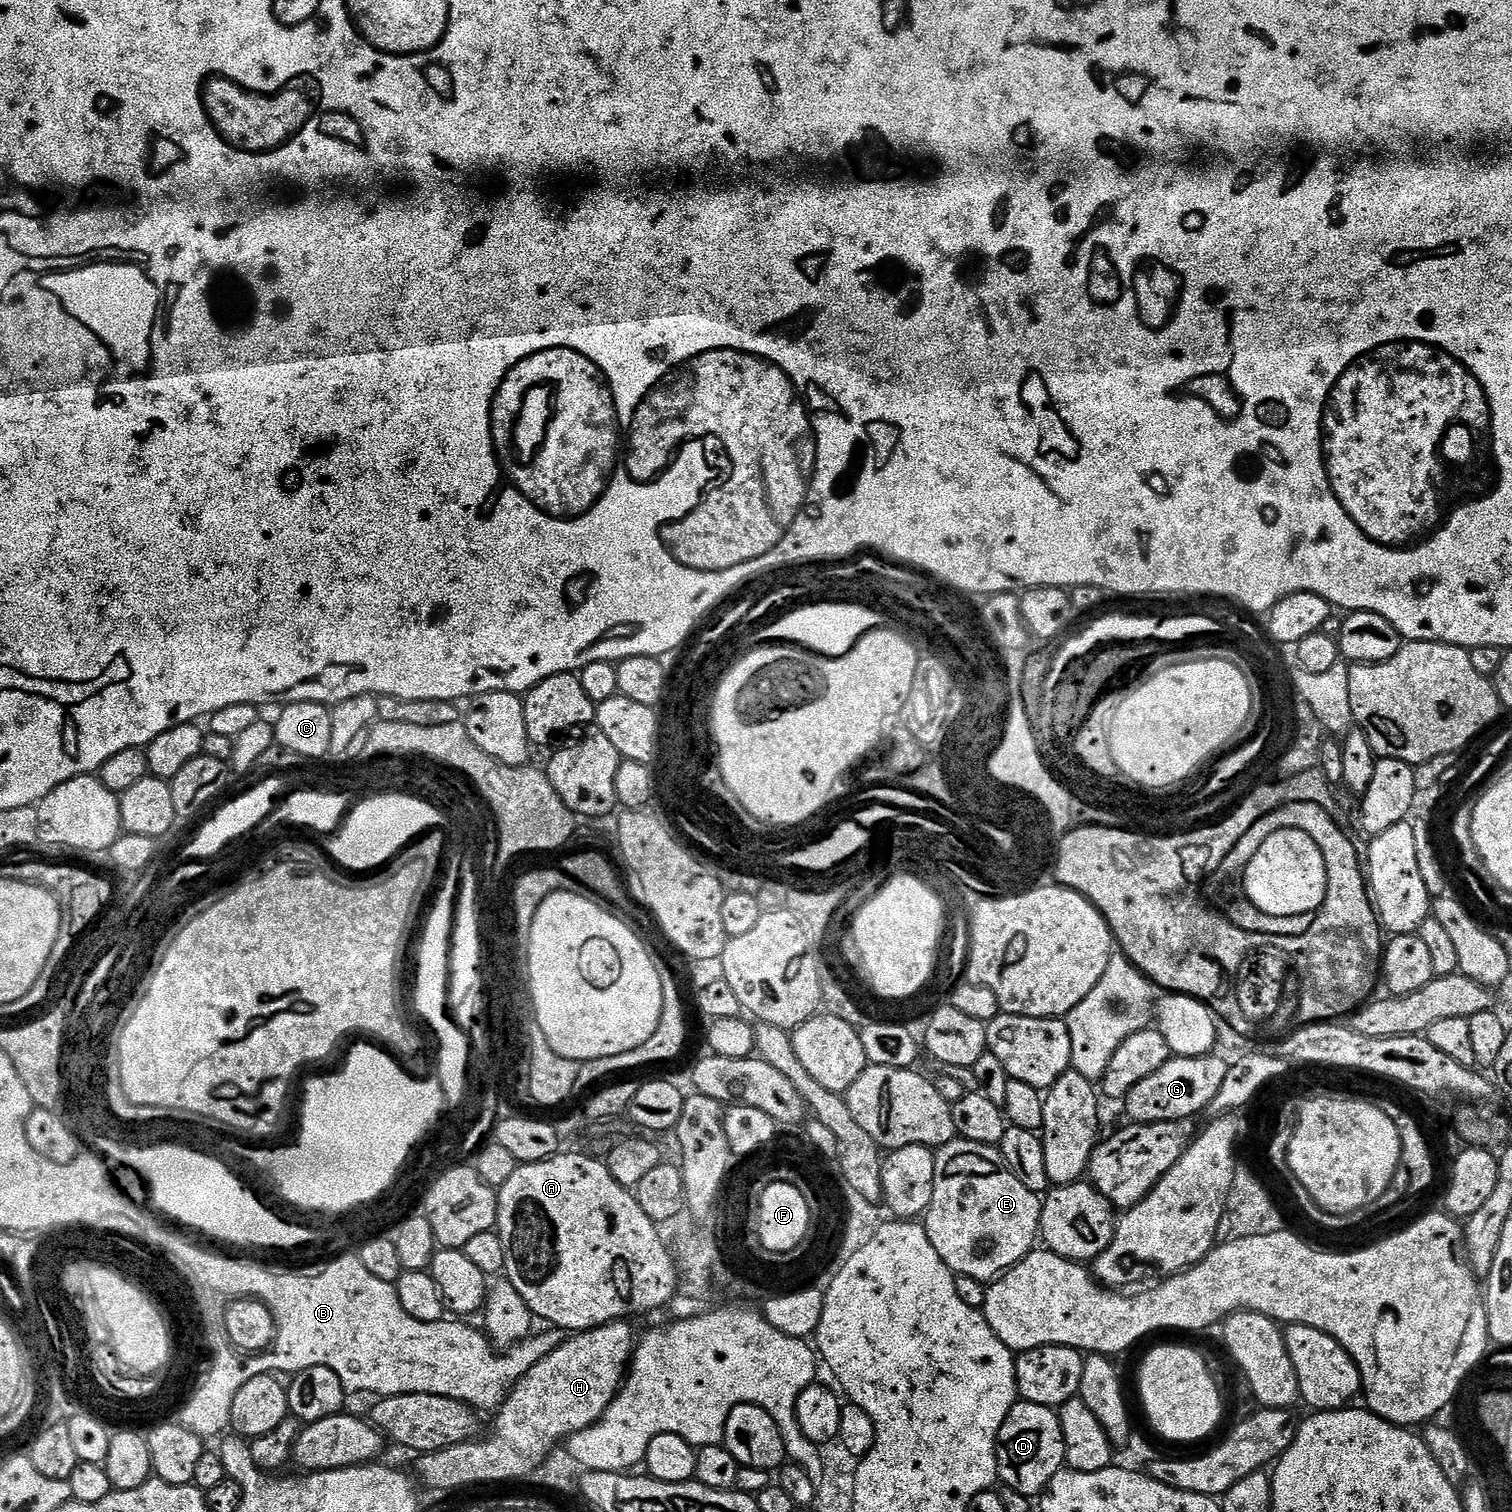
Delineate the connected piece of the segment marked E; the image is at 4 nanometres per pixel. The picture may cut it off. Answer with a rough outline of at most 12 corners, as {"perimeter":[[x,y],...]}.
{"perimeter":[[999,1147],[935,1149],[922,1223],[956,1276],[1037,1247],[1041,1197]]}

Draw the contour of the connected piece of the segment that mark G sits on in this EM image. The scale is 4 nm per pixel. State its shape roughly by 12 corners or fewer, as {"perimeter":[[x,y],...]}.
{"perimeter":[[1173,1056],[1122,1101],[1137,1124],[1207,1109],[1230,1065]]}

